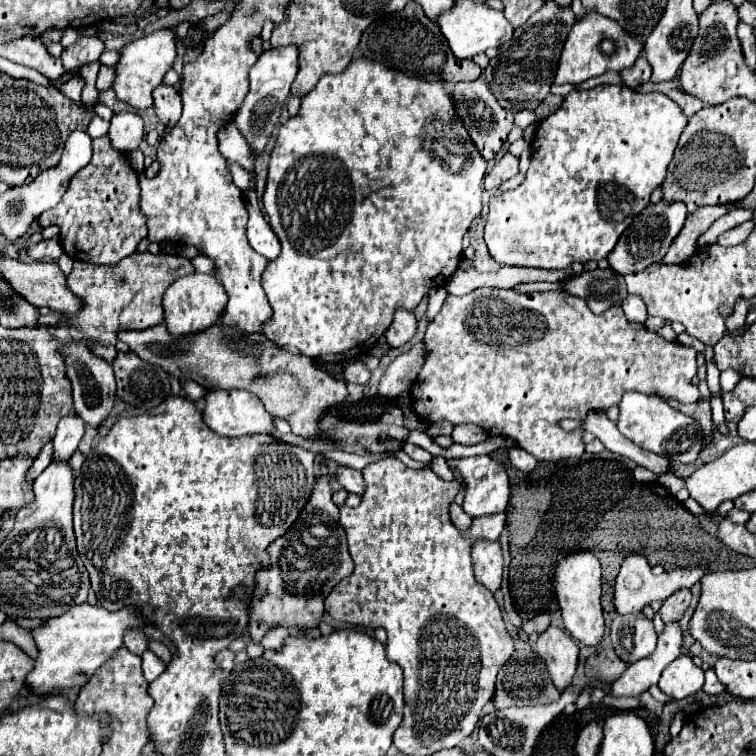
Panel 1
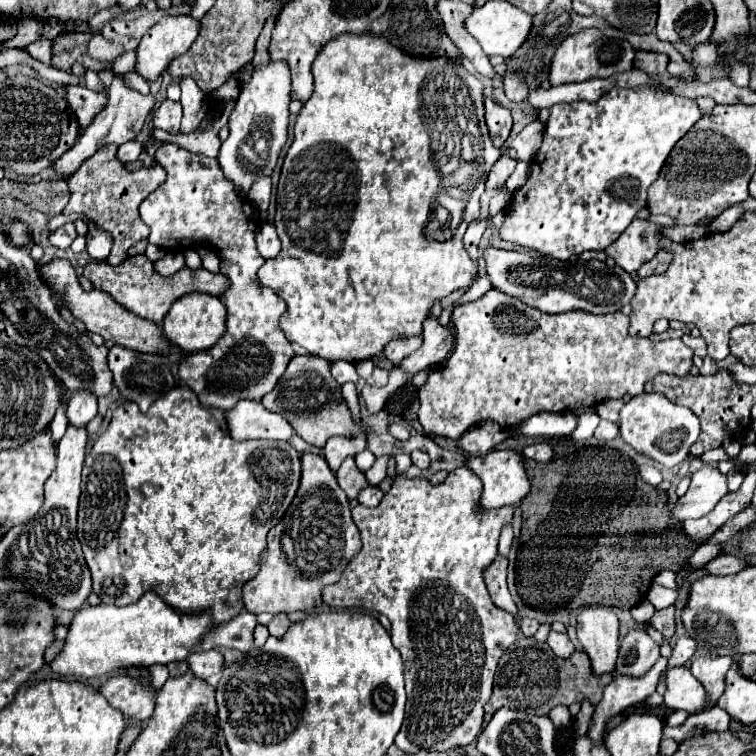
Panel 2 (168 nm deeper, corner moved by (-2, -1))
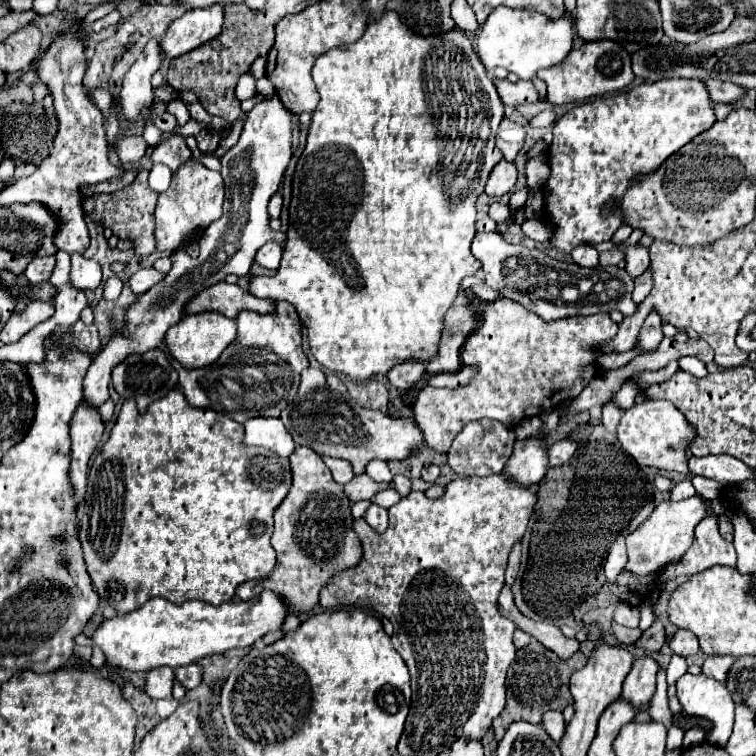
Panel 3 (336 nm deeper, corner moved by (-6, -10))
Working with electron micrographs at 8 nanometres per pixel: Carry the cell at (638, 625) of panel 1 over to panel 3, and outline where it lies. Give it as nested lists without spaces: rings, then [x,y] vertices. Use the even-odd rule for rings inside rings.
[[[651,657],[635,659],[631,673],[627,675],[623,683],[623,699],[631,703],[637,711],[647,711],[649,701],[655,695],[655,675],[659,671],[659,665]]]

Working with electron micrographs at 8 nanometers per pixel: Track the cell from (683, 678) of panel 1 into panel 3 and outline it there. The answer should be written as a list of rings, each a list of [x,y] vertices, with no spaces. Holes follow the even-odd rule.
[[[685,673],[677,681],[677,697],[687,715],[697,715],[713,721],[709,743],[723,747],[733,729],[735,703],[727,687],[707,675]]]

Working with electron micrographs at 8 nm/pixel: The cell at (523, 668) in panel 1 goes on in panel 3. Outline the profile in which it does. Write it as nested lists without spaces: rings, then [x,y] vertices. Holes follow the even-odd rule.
[[[535,639],[517,651],[517,657],[513,659],[507,675],[507,705],[505,709],[495,717],[493,721],[493,731],[495,731],[495,741],[501,739],[507,731],[507,727],[515,721],[529,721],[529,723],[539,723],[541,715],[549,709],[563,711],[567,705],[573,703],[573,697],[569,693],[569,675],[577,669],[581,669],[587,663],[587,657],[577,651],[569,659],[559,659],[553,651],[545,649],[541,643]]]

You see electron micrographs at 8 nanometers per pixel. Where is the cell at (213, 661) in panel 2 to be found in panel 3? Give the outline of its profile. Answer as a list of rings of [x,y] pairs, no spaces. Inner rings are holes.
[[[191,663],[187,667],[177,667],[175,669],[175,679],[185,689],[195,689],[201,683],[201,667],[197,663]]]

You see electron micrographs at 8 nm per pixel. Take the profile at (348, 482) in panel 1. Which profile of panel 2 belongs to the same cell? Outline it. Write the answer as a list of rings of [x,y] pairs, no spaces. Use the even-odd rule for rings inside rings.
[[[367,486],[367,490],[361,490],[357,496],[359,504],[369,506],[369,508],[375,508],[381,502],[381,498],[383,498],[383,492],[377,486]]]

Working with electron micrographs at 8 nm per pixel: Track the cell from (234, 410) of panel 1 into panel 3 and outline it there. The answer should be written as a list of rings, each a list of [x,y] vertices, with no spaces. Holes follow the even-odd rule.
[[[255,417],[249,419],[245,425],[245,443],[247,445],[259,445],[265,449],[271,449],[279,457],[287,457],[293,453],[295,443],[281,423],[281,419],[265,419],[265,417]]]

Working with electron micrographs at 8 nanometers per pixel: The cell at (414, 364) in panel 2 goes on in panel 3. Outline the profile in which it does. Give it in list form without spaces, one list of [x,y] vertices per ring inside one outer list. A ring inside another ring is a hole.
[[[473,305],[451,307],[445,315],[445,329],[441,333],[439,355],[429,359],[427,373],[455,373],[463,367],[461,363],[461,347],[467,341],[469,333],[479,327],[481,313]]]

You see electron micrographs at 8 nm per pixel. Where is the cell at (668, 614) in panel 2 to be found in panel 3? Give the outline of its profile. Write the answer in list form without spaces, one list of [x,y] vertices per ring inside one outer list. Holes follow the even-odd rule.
[[[655,621],[655,623],[635,641],[637,647],[641,647],[641,649],[645,649],[645,651],[649,651],[649,653],[659,651],[659,649],[663,647],[663,643],[665,643],[665,629],[663,629],[663,623],[659,623],[659,621]]]

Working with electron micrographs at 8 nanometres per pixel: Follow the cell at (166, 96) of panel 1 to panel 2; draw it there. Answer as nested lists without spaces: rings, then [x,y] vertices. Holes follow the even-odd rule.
[[[163,100],[153,112],[153,126],[155,128],[177,134],[179,132],[179,122],[181,122],[181,104],[179,102]]]

